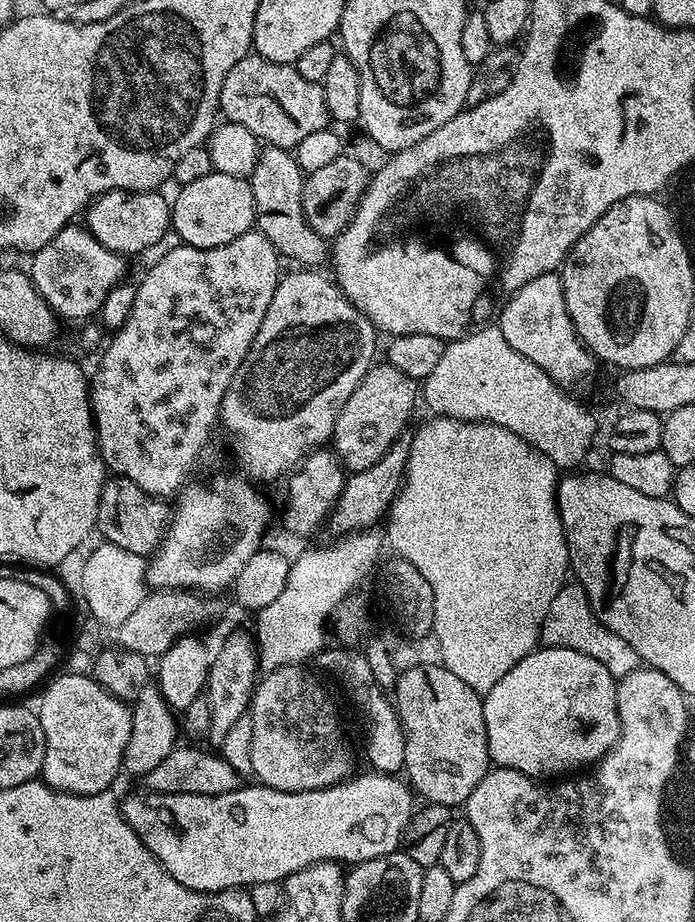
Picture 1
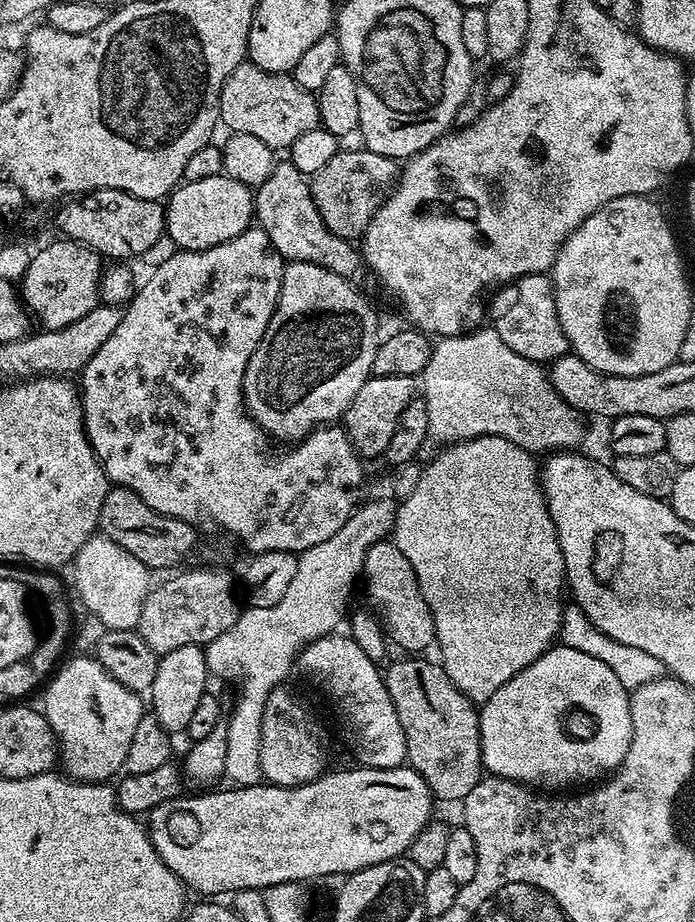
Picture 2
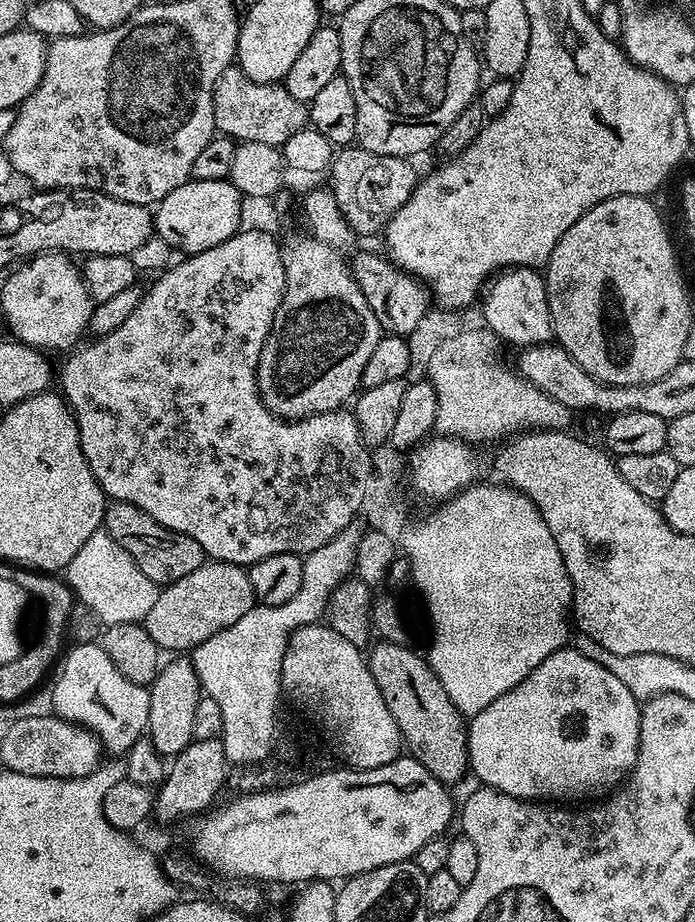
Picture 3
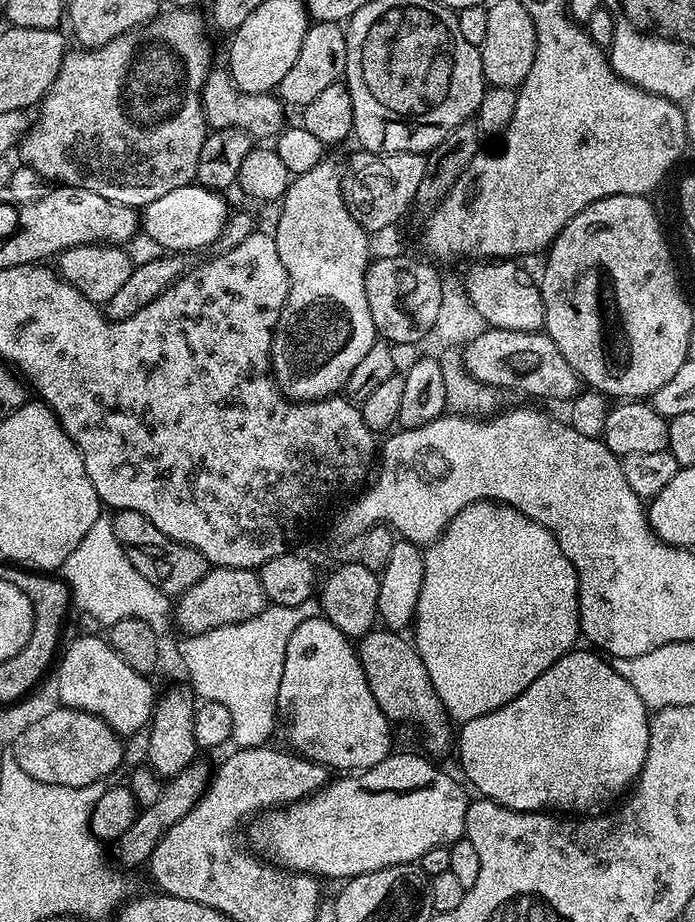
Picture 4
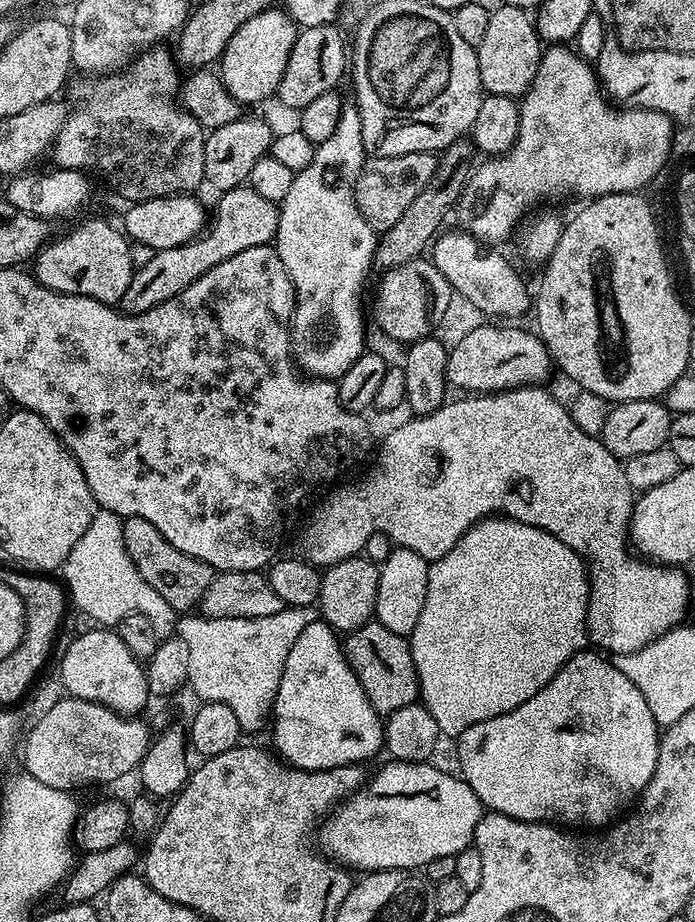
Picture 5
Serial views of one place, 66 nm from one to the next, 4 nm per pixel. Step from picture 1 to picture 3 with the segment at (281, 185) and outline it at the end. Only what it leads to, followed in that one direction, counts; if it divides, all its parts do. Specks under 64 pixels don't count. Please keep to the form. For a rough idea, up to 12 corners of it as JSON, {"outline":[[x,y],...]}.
{"outline":[[355,252],[352,277],[385,333],[407,338],[430,311],[415,276]]}

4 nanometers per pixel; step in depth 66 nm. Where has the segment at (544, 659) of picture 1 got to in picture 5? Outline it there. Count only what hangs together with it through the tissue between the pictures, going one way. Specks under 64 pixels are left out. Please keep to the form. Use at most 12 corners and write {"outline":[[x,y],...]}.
{"outline":[[607,655],[457,739],[489,812],[600,830],[661,729]]}

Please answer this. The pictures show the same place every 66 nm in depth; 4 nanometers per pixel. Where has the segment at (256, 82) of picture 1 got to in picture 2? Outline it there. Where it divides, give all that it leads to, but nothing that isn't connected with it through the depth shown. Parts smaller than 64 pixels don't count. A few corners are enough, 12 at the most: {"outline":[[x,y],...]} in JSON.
{"outline":[[236,67],[220,124],[273,150],[319,123],[291,75]]}

